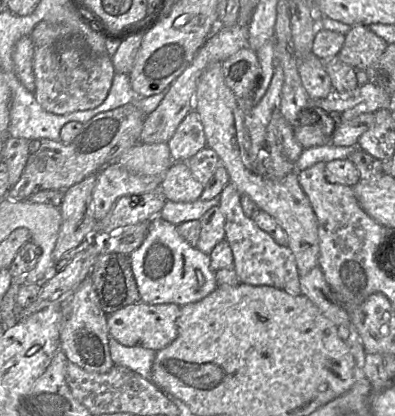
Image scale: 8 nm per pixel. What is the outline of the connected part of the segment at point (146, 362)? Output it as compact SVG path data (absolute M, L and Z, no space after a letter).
M112 337L109 339L109 349L114 365L127 367L142 377L151 379L156 351L140 346L124 346Z

